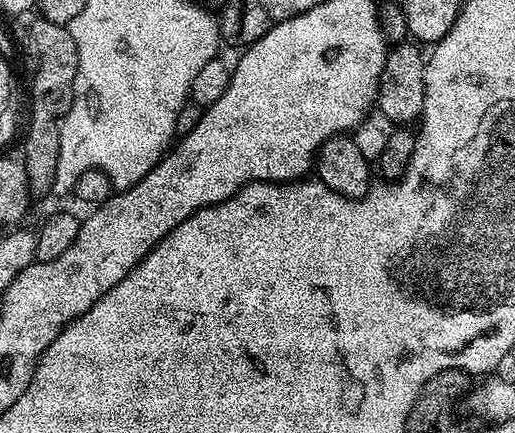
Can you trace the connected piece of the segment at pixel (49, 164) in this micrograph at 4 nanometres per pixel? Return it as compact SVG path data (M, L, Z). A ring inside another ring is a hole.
M38 16L30 26L30 42L38 53L38 63L34 66L34 75L30 78L30 123L26 126L26 139L22 142L22 154L20 161L26 167L29 189L36 195L50 194L54 177L56 176L56 164L60 156L60 128L62 117L72 108L72 96L74 95L74 81L78 71L78 57L76 56L76 40L72 40L69 29L60 24L52 24L52 20Z

